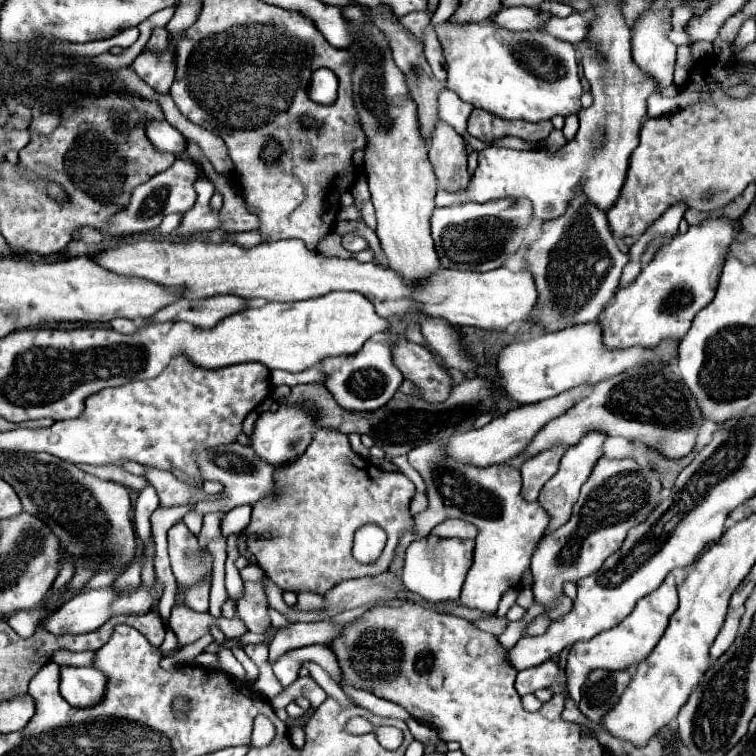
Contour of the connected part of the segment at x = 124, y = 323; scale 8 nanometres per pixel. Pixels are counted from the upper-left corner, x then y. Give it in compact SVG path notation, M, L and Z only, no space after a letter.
M113 318L111 322L109 322L109 326L113 328L113 330L117 330L117 332L123 332L123 334L131 334L131 332L135 332L135 322L133 320L127 320L127 318Z

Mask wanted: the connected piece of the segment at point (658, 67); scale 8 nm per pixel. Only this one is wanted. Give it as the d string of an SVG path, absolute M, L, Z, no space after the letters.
M669 8L645 10L633 26L633 60L657 82L655 92L673 84L677 46L667 40L669 28Z

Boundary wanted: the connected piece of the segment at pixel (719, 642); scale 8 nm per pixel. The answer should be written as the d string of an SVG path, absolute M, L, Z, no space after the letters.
M731 612L731 614L727 616L727 620L725 620L721 632L719 632L719 636L715 638L715 642L713 642L713 646L711 646L711 662L715 662L717 658L721 658L721 654L725 654L725 650L729 650L729 646L733 644L735 636L737 636L739 622L741 622L739 614Z

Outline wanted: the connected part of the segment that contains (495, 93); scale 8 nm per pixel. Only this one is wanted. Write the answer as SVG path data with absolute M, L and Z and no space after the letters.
M441 22L437 38L447 60L447 88L475 108L489 110L505 120L541 122L555 114L569 116L581 108L581 82L577 74L575 48L541 30L509 32L493 26L493 22Z

